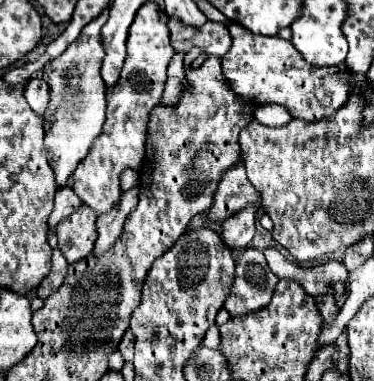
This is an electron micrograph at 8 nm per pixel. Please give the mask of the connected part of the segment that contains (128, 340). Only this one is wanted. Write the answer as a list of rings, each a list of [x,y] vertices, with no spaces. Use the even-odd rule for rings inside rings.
[[[127,329],[125,331],[125,335],[123,335],[123,339],[121,339],[121,343],[119,343],[119,353],[123,355],[123,361],[127,363],[127,361],[131,361],[133,359],[133,333]]]

